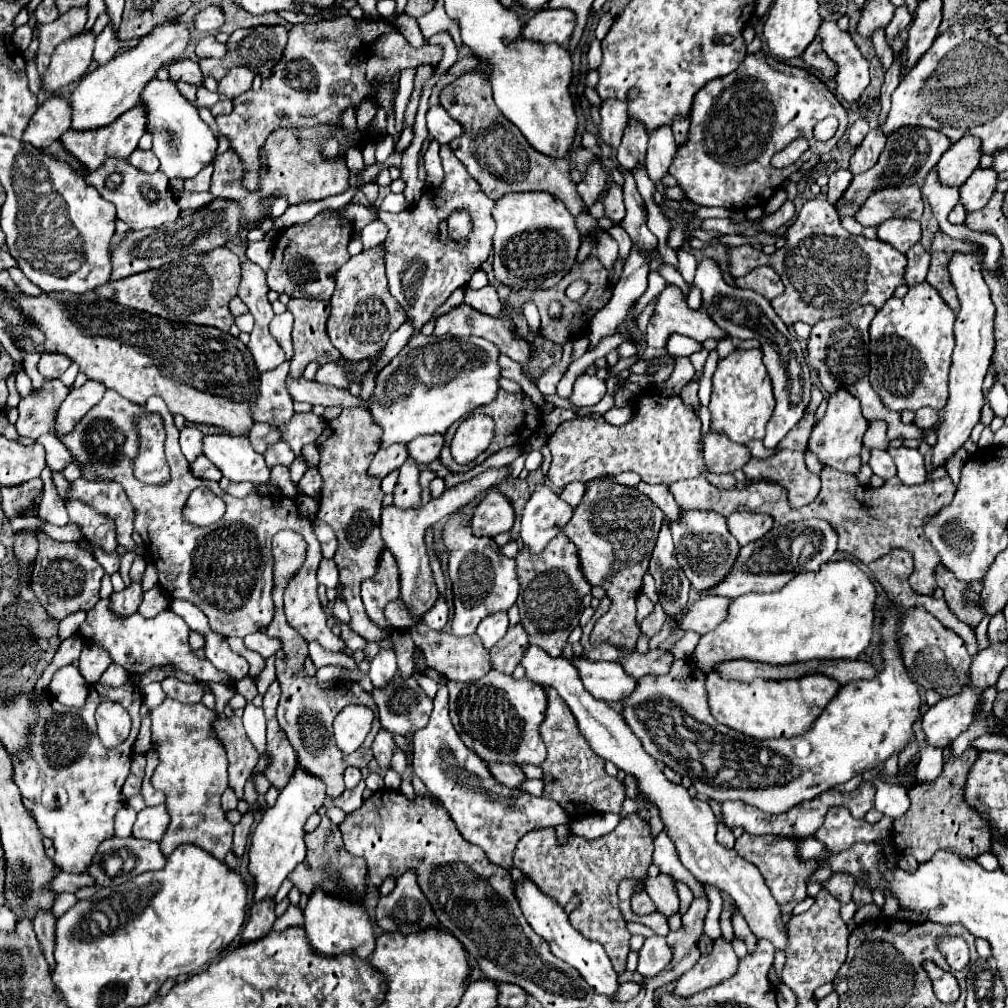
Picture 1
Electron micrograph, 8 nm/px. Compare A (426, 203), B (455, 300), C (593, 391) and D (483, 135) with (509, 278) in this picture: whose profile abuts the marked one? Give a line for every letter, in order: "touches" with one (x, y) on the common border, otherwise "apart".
A: touches (495, 225)
B: apart
C: apart
D: touches (543, 191)

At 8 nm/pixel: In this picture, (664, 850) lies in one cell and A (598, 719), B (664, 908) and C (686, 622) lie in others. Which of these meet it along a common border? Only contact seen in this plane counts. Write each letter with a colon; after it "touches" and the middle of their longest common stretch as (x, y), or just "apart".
A: touches (679, 859)
B: touches (669, 875)
C: apart

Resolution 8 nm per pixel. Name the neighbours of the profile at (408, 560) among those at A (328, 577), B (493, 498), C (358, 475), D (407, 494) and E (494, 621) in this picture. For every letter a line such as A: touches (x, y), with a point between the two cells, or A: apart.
A: apart
B: touches (486, 491)
C: touches (380, 529)
D: touches (405, 508)
E: apart

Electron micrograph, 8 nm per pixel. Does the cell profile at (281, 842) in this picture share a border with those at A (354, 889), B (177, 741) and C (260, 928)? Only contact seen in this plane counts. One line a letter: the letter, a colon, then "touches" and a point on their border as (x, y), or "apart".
A: touches (303, 858)
B: apart
C: touches (263, 900)

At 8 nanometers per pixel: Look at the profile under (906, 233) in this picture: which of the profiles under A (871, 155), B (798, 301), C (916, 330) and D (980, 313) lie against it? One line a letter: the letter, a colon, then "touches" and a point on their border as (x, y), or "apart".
A: apart
B: touches (891, 245)
C: apart
D: apart

